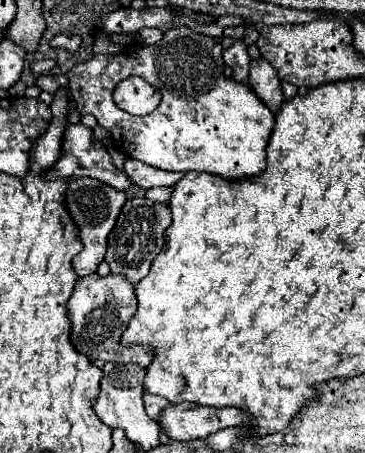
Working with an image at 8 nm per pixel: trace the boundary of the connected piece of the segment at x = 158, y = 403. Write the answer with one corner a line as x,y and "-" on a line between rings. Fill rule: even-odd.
145,393
145,395
143,395
143,403
145,403
147,415
153,417
155,421
159,421
159,413
163,413
163,409
167,409
167,405
171,405
165,397
151,395
151,393

